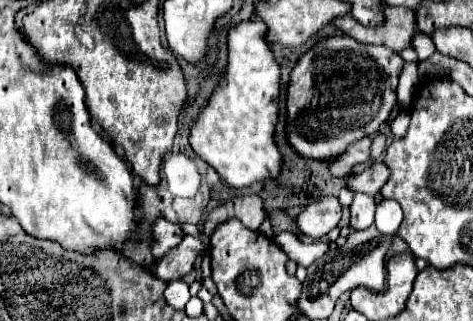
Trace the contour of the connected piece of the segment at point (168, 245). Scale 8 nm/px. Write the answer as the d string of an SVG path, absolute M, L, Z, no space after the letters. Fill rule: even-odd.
M158 218L156 226L154 226L154 244L152 244L152 254L156 260L160 260L160 256L166 256L168 252L172 252L184 238L184 230L178 222L170 222L166 218Z

